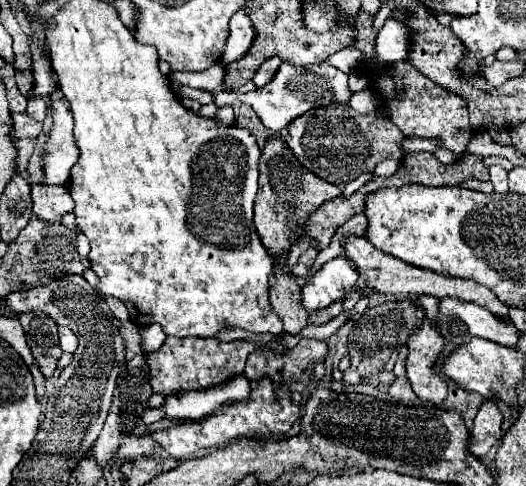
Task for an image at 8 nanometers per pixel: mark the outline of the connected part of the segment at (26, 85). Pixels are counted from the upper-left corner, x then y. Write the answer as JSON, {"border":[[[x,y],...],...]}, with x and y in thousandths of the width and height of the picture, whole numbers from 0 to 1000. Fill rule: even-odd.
{"border":[[[30,144],[30,177],[34,185],[49,198],[49,202],[61,202],[61,181],[65,181],[65,156],[61,156],[61,144]]]}

